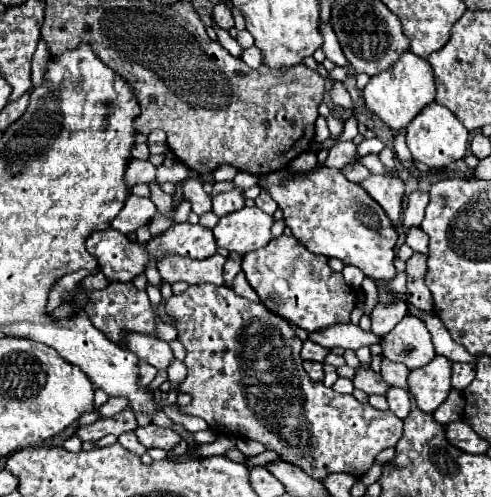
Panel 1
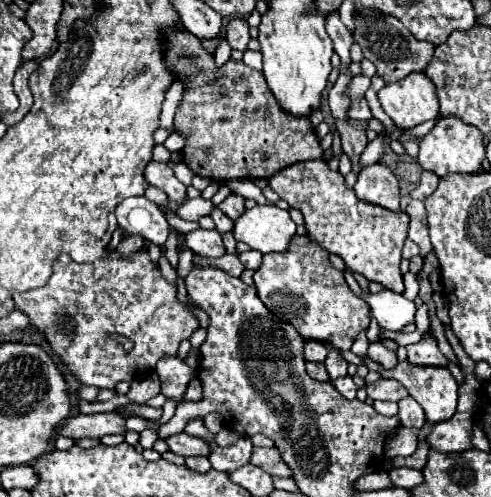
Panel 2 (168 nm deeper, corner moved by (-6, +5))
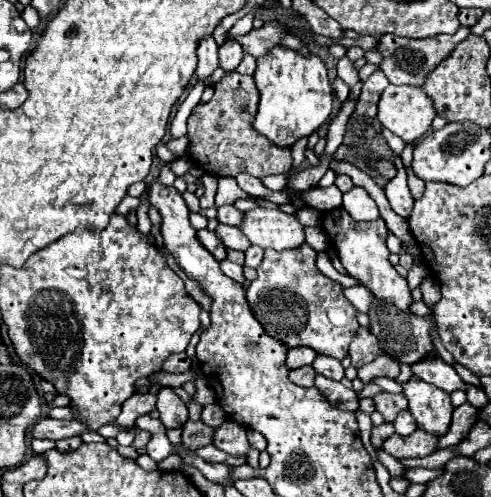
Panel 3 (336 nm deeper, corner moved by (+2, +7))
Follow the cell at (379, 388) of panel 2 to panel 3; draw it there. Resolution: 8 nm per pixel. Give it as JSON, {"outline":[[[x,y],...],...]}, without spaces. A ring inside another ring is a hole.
{"outline":[[[380,393],[374,397],[376,411],[382,413],[384,423],[392,423],[400,411],[408,407],[408,401],[404,395],[392,395],[392,393]]]}

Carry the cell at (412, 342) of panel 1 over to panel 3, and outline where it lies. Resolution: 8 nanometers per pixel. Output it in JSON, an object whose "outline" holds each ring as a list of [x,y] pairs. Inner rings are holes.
{"outline":[[[440,357],[416,363],[416,365],[412,365],[412,371],[418,379],[432,383],[438,389],[444,389],[446,393],[452,393],[456,389],[466,391],[466,383],[460,379],[460,375],[454,371],[454,367],[444,363]]]}

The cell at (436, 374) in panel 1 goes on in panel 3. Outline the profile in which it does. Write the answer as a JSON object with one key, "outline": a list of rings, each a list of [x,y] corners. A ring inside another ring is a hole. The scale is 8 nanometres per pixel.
{"outline":[[[412,379],[402,387],[410,405],[408,409],[412,411],[418,427],[436,437],[446,435],[454,411],[450,395],[420,379]]]}

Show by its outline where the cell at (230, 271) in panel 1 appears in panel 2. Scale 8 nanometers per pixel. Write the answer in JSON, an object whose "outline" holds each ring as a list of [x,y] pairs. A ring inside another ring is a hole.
{"outline":[[[246,251],[246,253],[240,253],[238,259],[244,263],[246,269],[258,269],[262,263],[262,253],[260,251]]]}

